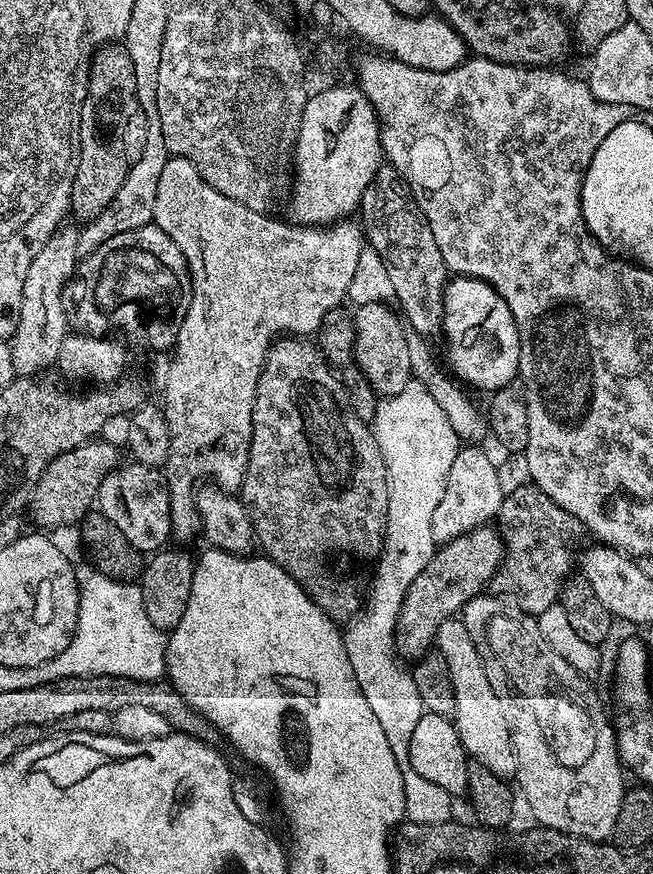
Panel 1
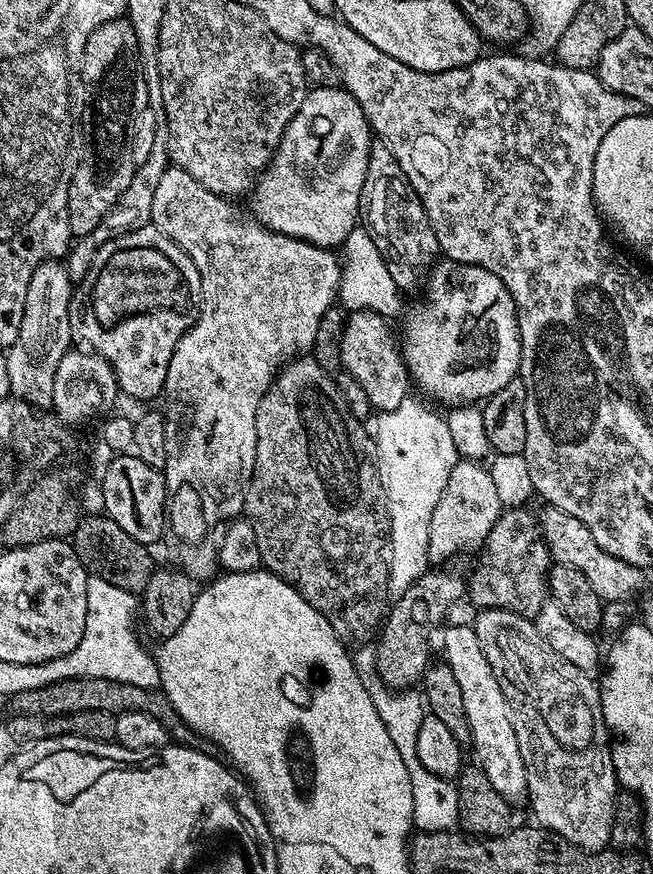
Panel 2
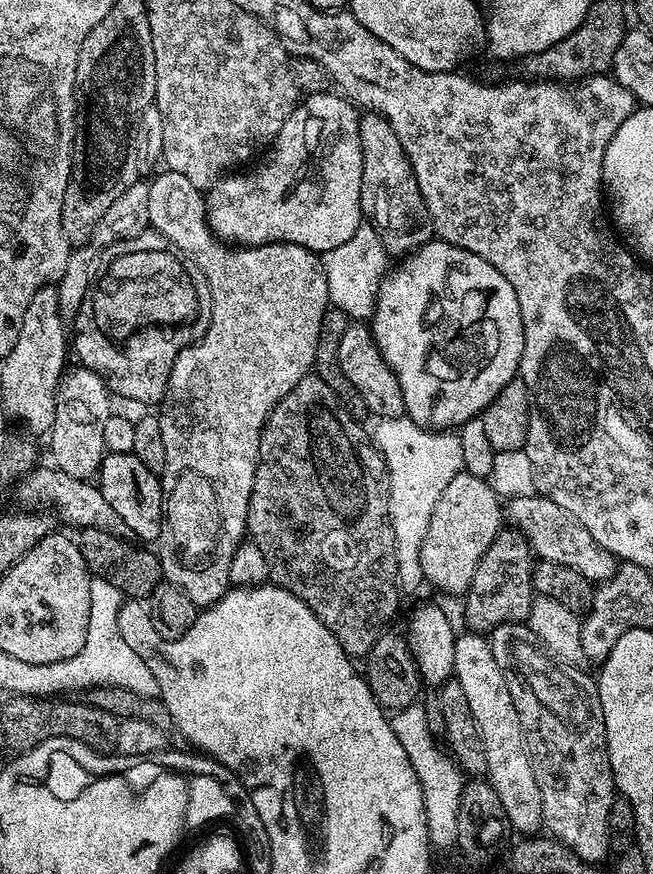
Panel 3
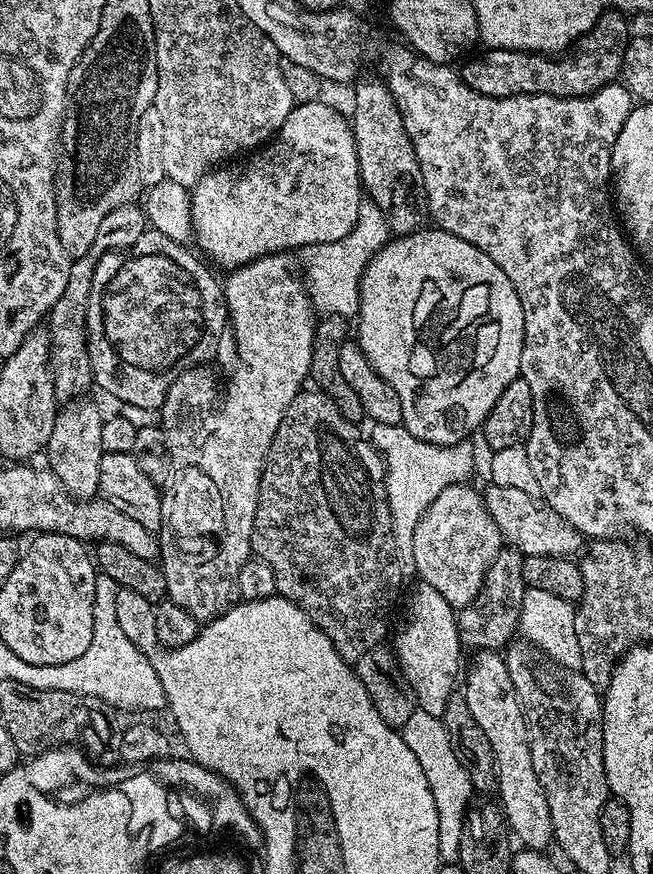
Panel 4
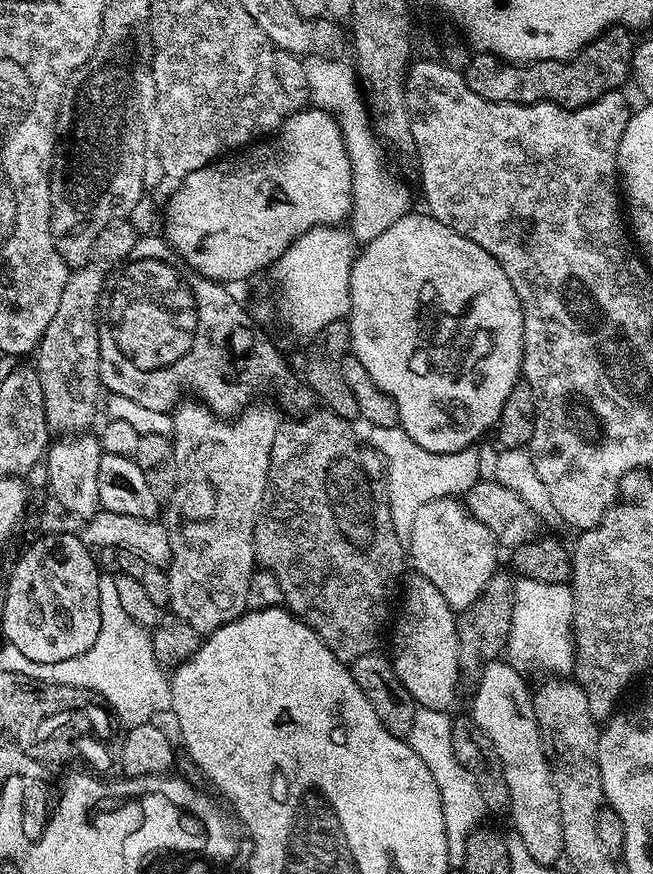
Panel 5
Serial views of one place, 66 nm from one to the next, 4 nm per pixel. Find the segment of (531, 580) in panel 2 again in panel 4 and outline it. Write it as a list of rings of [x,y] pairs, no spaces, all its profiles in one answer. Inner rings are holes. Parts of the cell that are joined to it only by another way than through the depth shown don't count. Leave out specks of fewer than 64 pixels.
[[[502,550],[494,558],[494,562],[490,562],[482,590],[474,594],[474,602],[456,612],[461,645],[476,652],[503,649],[517,635],[525,591],[524,557],[515,550]]]

